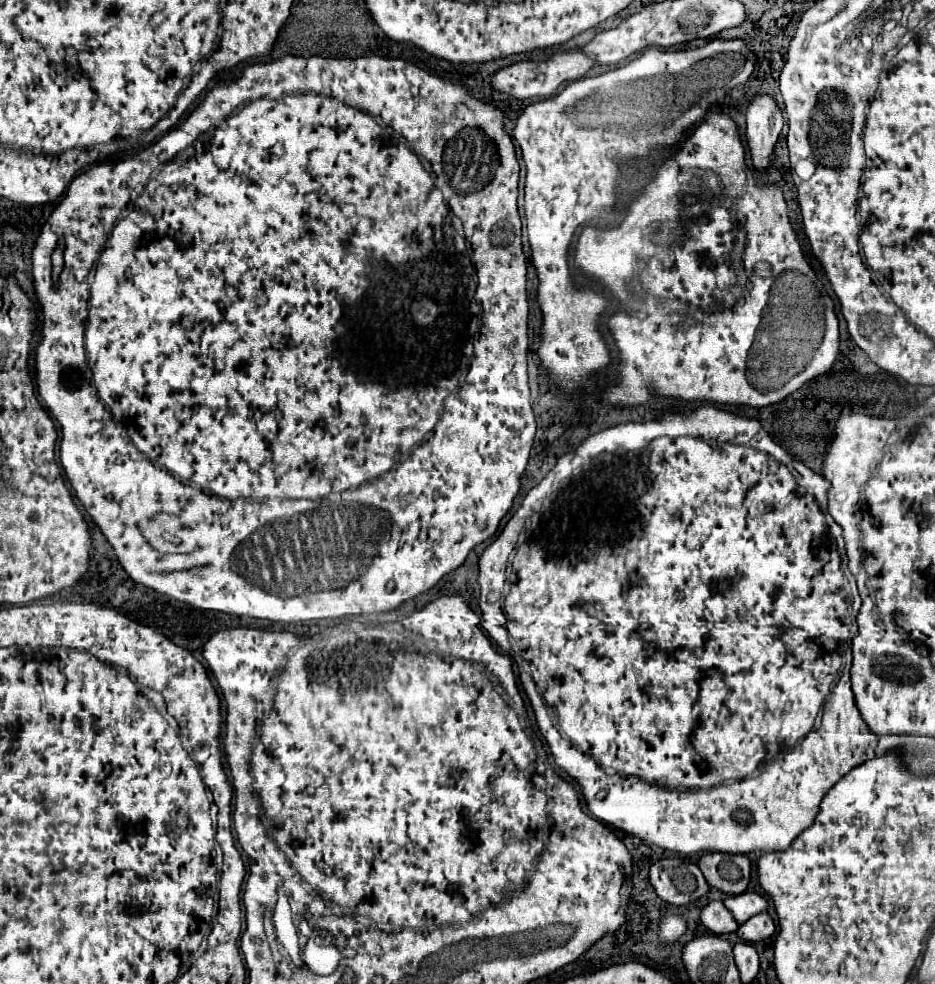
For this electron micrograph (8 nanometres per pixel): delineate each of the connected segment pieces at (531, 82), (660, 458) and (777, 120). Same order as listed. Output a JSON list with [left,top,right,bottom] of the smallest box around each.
[[490,51,594,99],[478,400,880,855],[746,95,782,175]]

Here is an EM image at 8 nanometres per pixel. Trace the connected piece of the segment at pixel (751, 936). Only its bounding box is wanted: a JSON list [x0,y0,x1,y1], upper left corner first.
[738,913,776,943]

